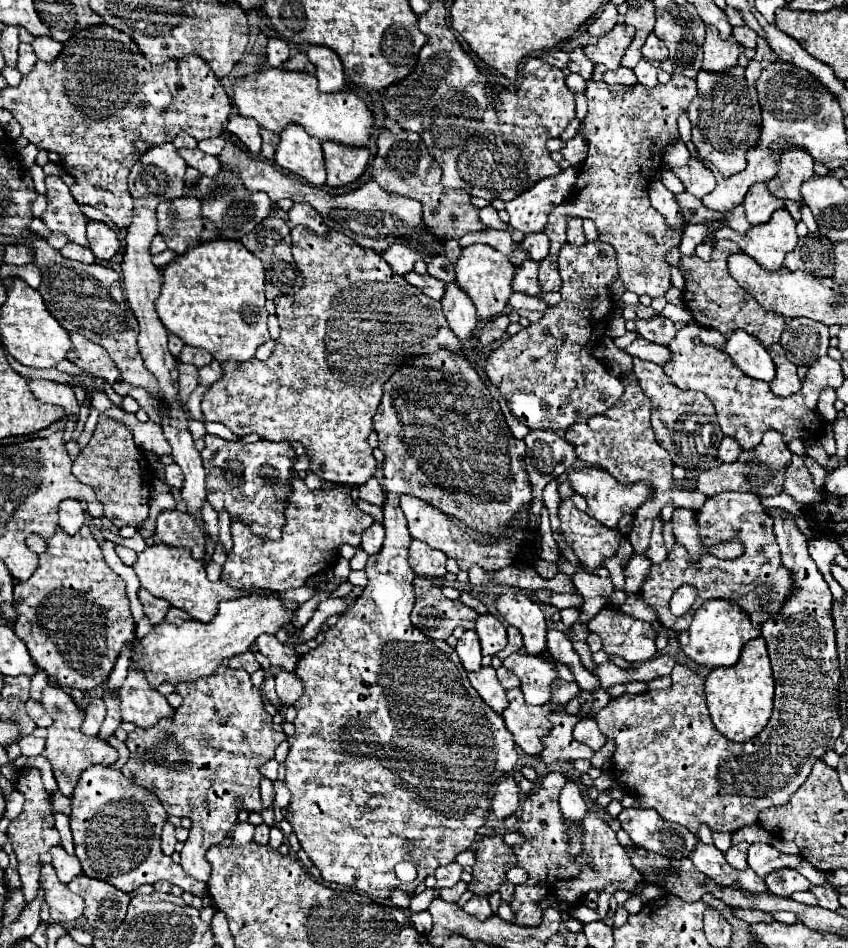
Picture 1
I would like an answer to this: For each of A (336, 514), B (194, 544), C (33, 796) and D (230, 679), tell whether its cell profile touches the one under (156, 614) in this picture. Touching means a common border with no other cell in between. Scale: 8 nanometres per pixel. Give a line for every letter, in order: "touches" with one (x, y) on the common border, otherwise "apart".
A: apart
B: apart
C: apart
D: apart

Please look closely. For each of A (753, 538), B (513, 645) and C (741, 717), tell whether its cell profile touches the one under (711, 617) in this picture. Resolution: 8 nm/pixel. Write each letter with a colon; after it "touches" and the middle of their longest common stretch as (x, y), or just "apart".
A: touches (731, 604)
B: apart
C: touches (739, 655)

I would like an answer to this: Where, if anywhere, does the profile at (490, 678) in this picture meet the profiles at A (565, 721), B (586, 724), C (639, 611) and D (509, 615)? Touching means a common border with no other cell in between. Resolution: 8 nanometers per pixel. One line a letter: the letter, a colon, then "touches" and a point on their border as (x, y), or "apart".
A: apart
B: apart
C: apart
D: apart

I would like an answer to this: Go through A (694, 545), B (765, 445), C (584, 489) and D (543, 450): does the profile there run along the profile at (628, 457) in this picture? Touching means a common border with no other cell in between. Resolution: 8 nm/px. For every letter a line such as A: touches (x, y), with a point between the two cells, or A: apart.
A: touches (685, 508)
B: touches (700, 492)
C: touches (626, 484)
D: touches (571, 444)

